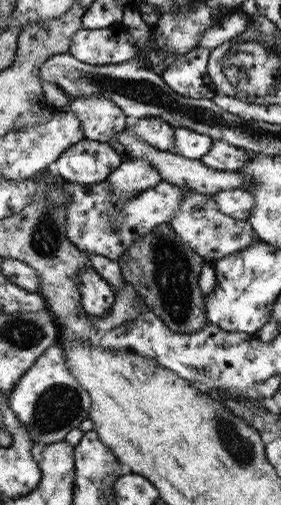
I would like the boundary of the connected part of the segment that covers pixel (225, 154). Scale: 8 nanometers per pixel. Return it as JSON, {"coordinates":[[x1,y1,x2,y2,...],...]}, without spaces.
{"coordinates":[[224,141,213,142,210,150,200,158,213,169,231,173,240,171,249,160,251,156,247,151]]}

